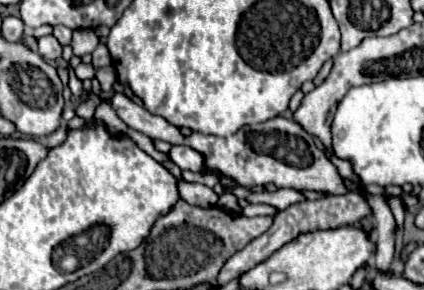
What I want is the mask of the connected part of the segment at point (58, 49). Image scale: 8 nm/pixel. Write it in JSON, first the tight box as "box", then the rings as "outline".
{"box":[38,36,62,60],"outline":[[[42,36],[38,40],[38,46],[40,46],[38,52],[44,60],[56,60],[56,58],[62,56],[62,46],[54,36]]]}

